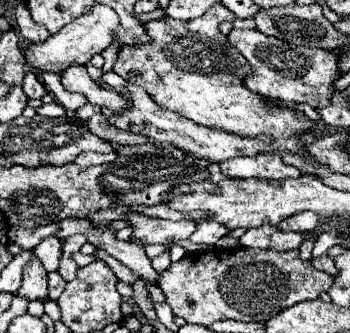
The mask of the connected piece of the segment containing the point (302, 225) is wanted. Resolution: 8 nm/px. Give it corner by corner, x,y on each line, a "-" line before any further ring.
302,211
302,213
296,213
294,217
286,217
278,229
280,231
298,231
298,233
308,233
308,231
314,231
318,225
318,215
312,213
312,211

